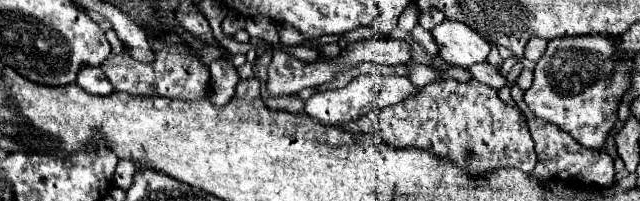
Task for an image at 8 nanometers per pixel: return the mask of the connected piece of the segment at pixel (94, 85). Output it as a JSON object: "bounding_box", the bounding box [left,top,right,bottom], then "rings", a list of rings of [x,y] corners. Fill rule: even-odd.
{"bounding_box":[75,68,113,96],"rings":[[[81,68],[75,84],[83,88],[87,94],[103,96],[113,92],[113,86],[109,84],[109,80],[105,80],[105,74],[101,72],[101,68]]]}

